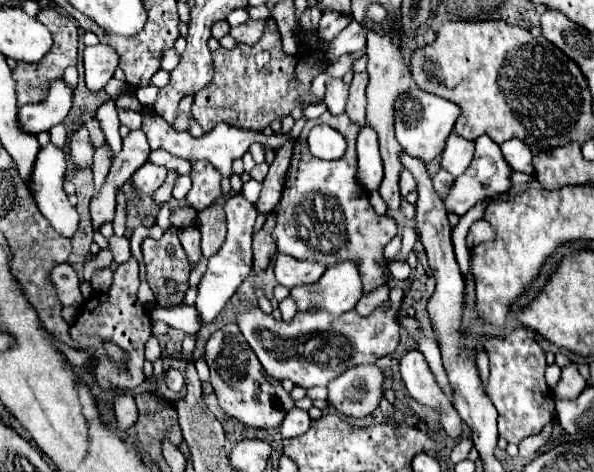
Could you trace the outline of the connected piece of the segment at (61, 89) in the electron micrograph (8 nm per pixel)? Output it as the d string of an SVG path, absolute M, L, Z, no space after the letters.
M57 78L49 86L49 96L41 104L29 104L19 108L19 122L21 128L29 134L47 132L51 126L61 124L73 104L73 88L63 80Z

